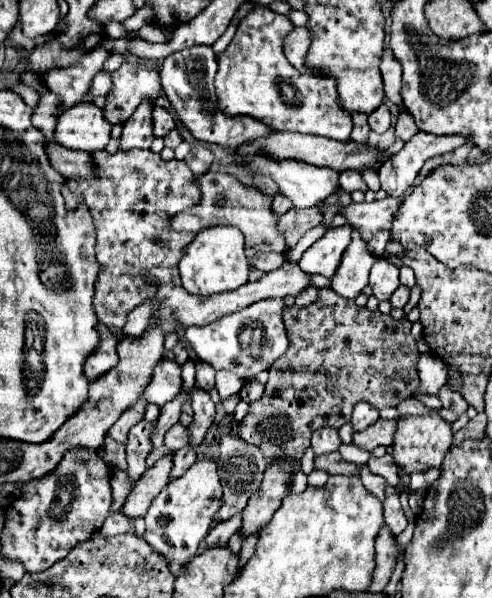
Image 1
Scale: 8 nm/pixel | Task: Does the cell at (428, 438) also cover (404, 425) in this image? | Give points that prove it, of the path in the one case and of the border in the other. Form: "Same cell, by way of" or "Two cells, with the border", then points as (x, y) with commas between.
Same cell, by way of (424, 439)

